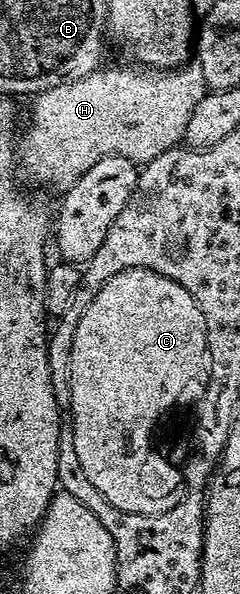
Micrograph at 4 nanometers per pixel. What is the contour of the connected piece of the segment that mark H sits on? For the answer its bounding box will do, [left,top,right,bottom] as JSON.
[22,68,206,192]

